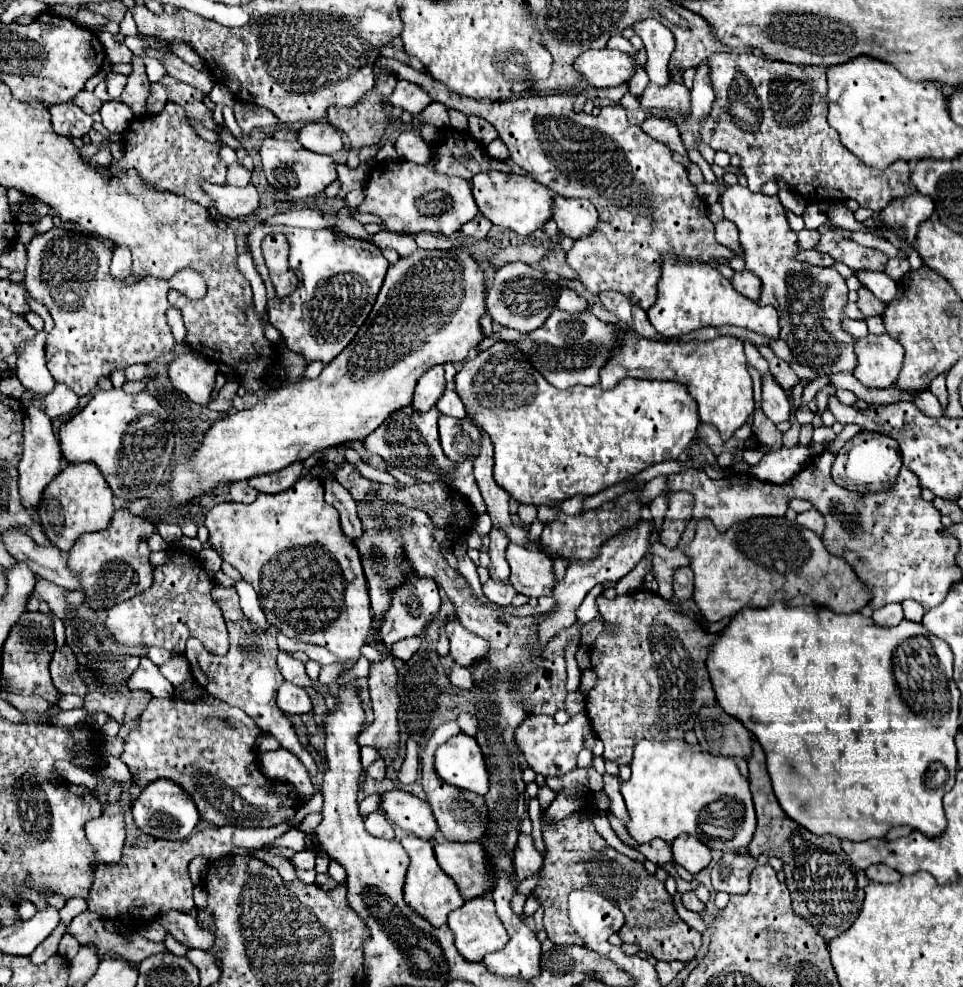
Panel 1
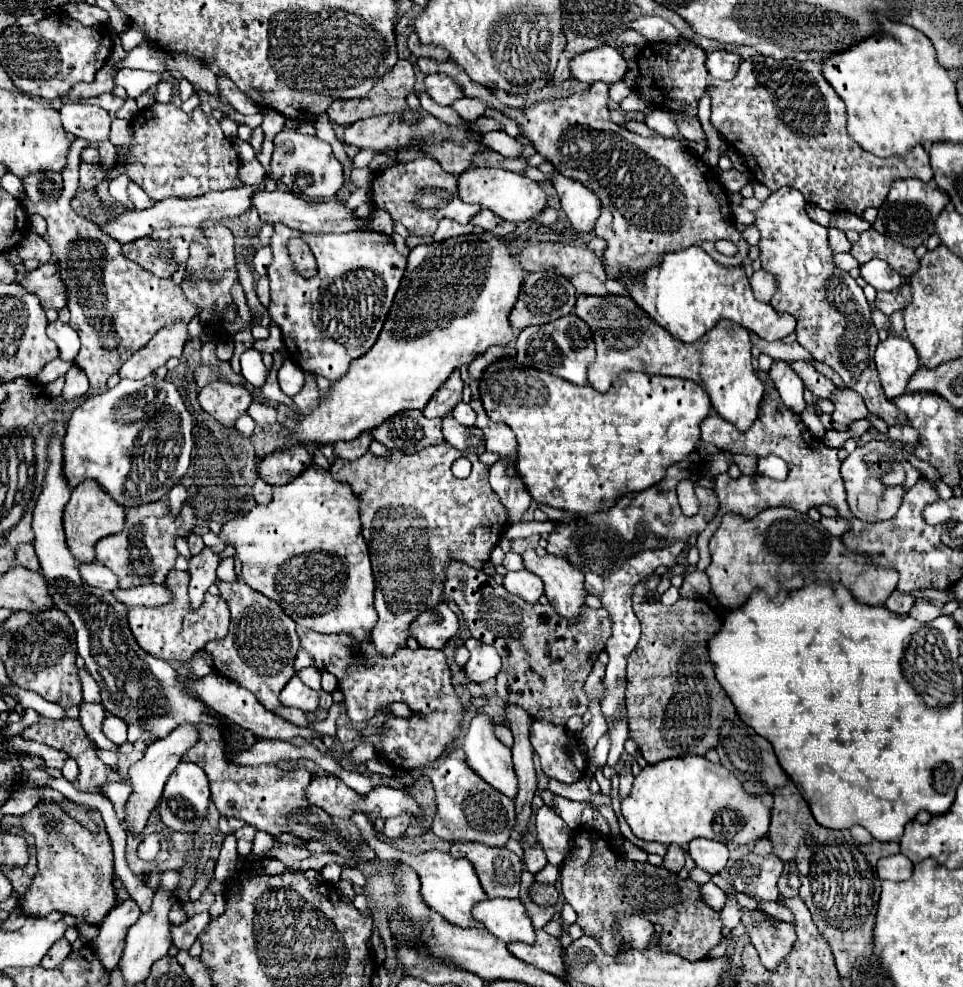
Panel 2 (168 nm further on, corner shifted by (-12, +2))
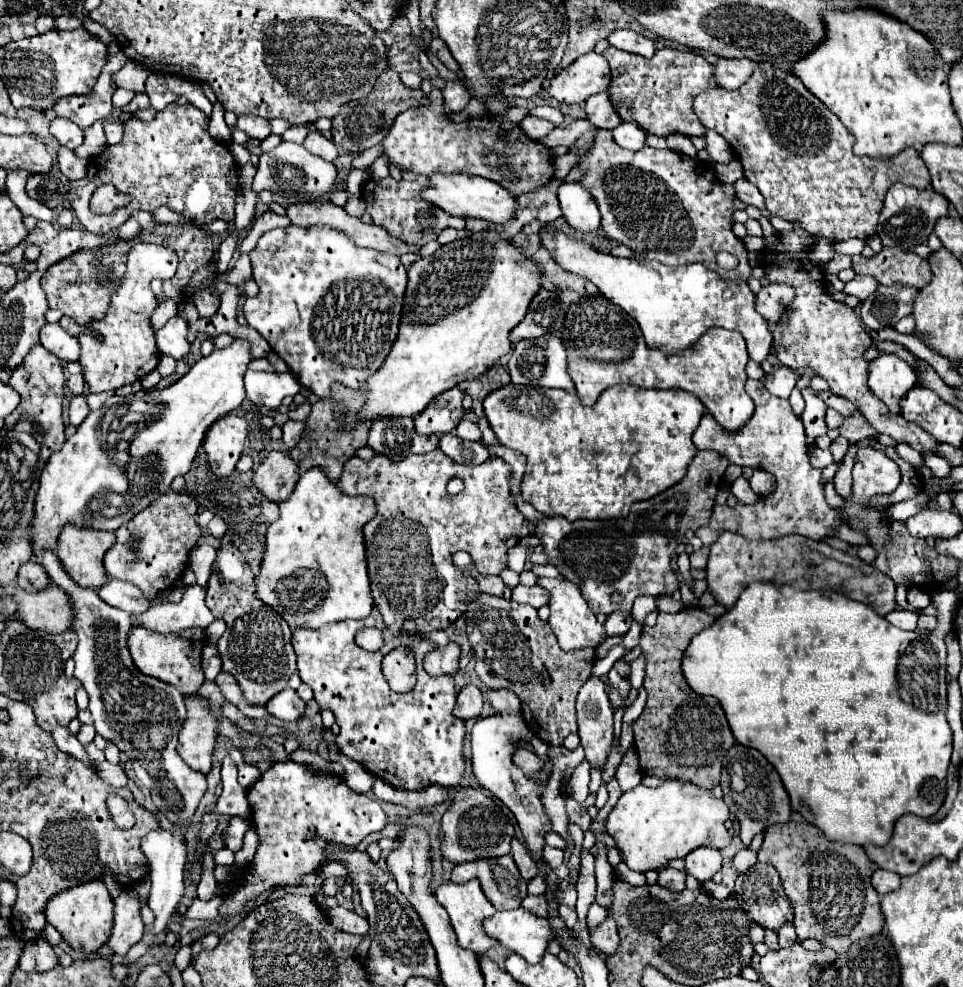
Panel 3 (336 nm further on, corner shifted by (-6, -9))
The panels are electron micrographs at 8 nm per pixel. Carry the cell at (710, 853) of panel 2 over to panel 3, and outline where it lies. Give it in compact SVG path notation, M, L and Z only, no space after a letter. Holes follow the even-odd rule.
M700 847L694 849L690 855L686 855L686 871L694 875L700 883L708 881L714 877L714 873L720 871L722 865L722 855L718 849L712 847Z

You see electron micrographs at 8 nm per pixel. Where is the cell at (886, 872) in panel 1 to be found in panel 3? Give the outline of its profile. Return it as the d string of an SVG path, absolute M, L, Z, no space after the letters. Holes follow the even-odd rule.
M876 869L872 875L872 887L878 891L878 895L886 895L886 893L896 891L900 887L900 877L890 871Z

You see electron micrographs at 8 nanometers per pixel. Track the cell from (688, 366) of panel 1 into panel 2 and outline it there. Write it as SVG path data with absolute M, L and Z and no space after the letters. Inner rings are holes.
M580 294L576 300L574 312L592 328L592 334L596 340L596 364L588 370L588 384L592 388L596 388L598 392L608 392L612 386L612 380L616 380L618 374L626 372L626 370L662 374L662 376L680 376L680 378L688 378L688 380L694 380L696 384L700 384L700 388L704 388L706 394L710 396L710 402L716 408L716 412L724 420L734 424L740 432L748 430L754 424L754 420L758 418L758 406L764 396L764 386L752 368L752 356L750 356L752 344L750 344L748 330L744 326L722 320L712 330L708 330L702 338L698 338L692 344L686 344L686 342L676 342L674 336L670 336L670 332L666 332L662 326L652 322L648 318L648 314L640 306L636 306L636 302L630 296L612 296L610 294L610 296L600 298L600 296Z

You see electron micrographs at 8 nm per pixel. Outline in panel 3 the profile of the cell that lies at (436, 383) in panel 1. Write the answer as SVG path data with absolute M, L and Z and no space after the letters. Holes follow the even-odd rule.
M458 387L440 393L436 399L430 401L430 405L420 415L414 417L416 433L446 435L452 429L456 429L464 417L462 399L464 399L464 393Z

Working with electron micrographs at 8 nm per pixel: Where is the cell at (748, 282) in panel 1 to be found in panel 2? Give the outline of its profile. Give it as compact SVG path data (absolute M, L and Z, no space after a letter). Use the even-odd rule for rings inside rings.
M766 270L754 272L752 278L750 278L750 286L752 286L752 292L754 292L756 300L760 300L760 302L770 302L770 298L776 292L774 276L770 272L766 272Z

